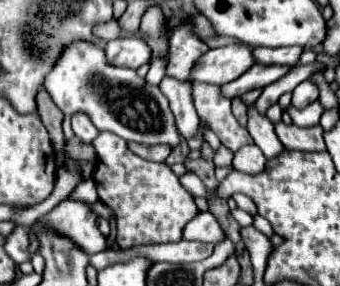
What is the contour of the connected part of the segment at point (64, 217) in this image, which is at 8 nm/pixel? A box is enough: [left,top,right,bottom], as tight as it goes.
[31,199,107,255]

